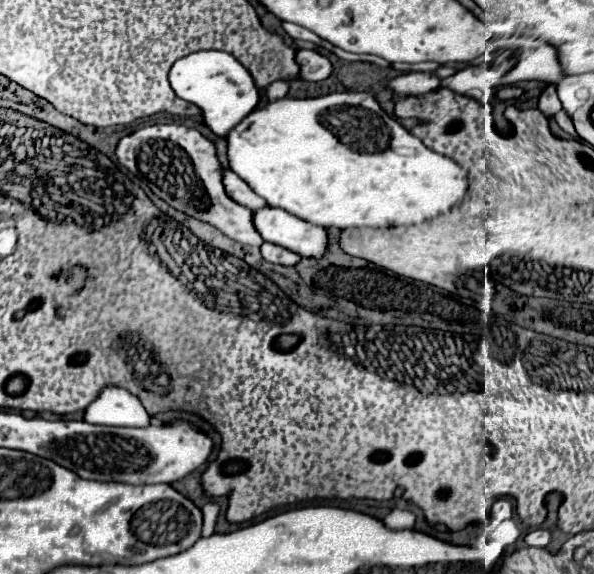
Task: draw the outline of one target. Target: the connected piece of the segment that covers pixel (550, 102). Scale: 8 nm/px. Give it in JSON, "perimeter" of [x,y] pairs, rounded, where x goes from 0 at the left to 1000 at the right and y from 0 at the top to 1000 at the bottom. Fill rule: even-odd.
{"perimeter":[[[924,148],[914,162],[911,162],[911,169],[907,169],[907,183],[904,183],[904,190],[918,200],[918,204],[934,204],[948,186],[944,186],[944,176],[941,176],[941,169],[938,169],[938,162],[934,162],[934,155]]]}

